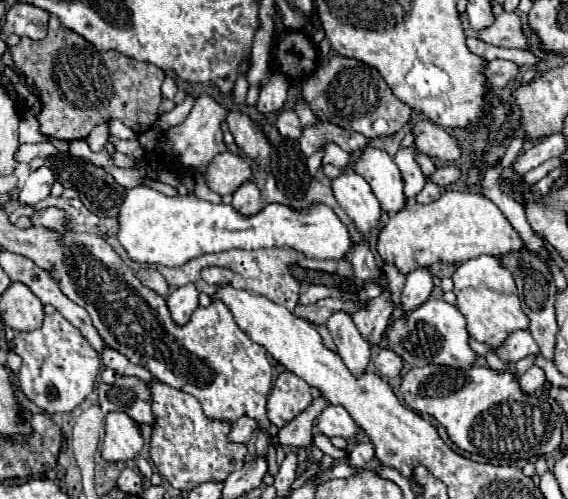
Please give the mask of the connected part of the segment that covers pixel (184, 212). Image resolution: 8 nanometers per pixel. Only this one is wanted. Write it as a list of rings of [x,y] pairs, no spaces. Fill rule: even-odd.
[[[148,186],[132,188],[118,214],[120,232],[118,240],[128,256],[140,264],[182,266],[192,258],[210,252],[224,252],[232,248],[258,250],[258,248],[292,248],[306,258],[340,260],[352,252],[348,228],[340,222],[334,210],[326,204],[312,204],[296,210],[284,204],[266,204],[258,214],[244,216],[228,204],[212,204],[194,194],[166,196]]]

